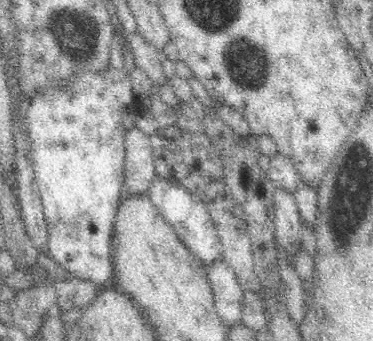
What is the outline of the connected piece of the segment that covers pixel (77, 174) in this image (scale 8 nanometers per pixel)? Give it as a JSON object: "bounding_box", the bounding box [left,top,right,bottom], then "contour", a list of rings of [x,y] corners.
{"bounding_box":[26,63,141,286],"contour":[[[119,63],[119,70],[111,68],[105,76],[79,72],[63,90],[49,90],[33,98],[27,106],[26,127],[31,143],[32,167],[37,192],[43,202],[42,211],[49,237],[51,258],[72,276],[105,286],[113,274],[111,251],[114,220],[119,208],[119,190],[123,190],[124,136],[129,124],[139,116],[141,109],[128,76],[126,65]]]}

